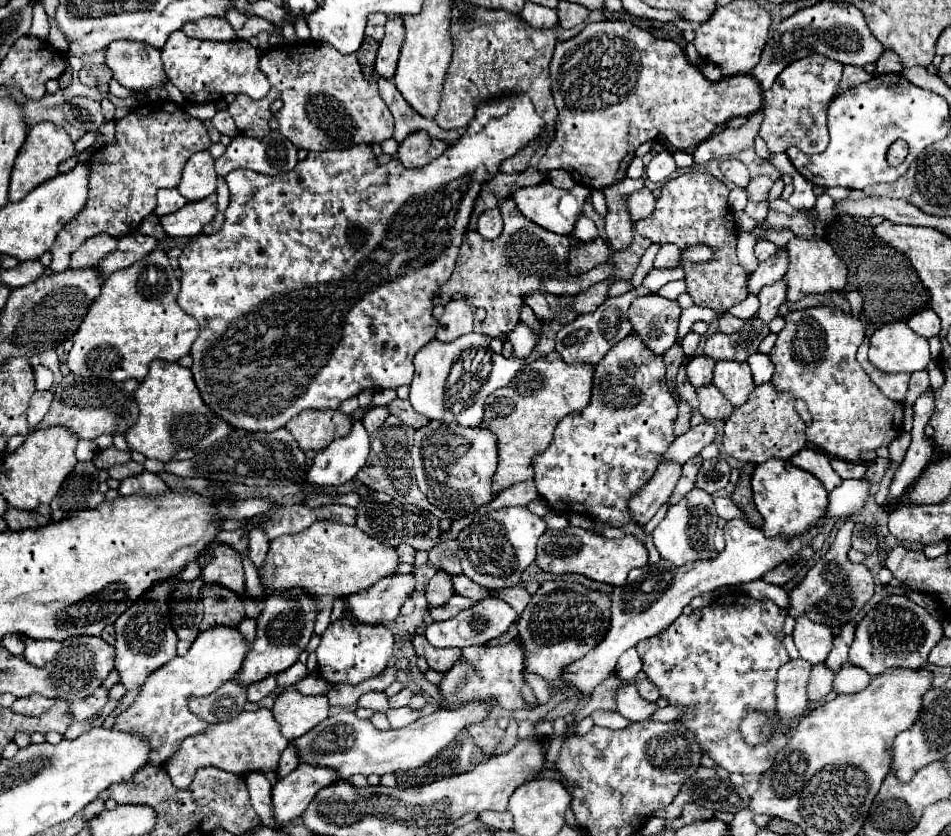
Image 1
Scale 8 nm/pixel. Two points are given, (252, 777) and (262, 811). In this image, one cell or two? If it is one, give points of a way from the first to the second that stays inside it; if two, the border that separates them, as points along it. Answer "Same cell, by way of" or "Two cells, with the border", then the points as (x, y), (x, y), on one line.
Same cell, by way of (259, 808)

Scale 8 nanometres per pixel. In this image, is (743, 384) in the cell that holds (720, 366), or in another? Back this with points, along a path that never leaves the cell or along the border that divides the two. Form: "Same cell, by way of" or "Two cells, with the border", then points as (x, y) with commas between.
Same cell, by way of (742, 375)

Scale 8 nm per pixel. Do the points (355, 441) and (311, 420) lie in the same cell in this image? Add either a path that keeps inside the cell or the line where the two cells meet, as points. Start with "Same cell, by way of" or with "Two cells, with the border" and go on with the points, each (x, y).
Two cells, with the border (317, 453), (324, 451), (335, 439), (346, 437), (349, 434), (350, 428), (352, 427), (354, 421)

